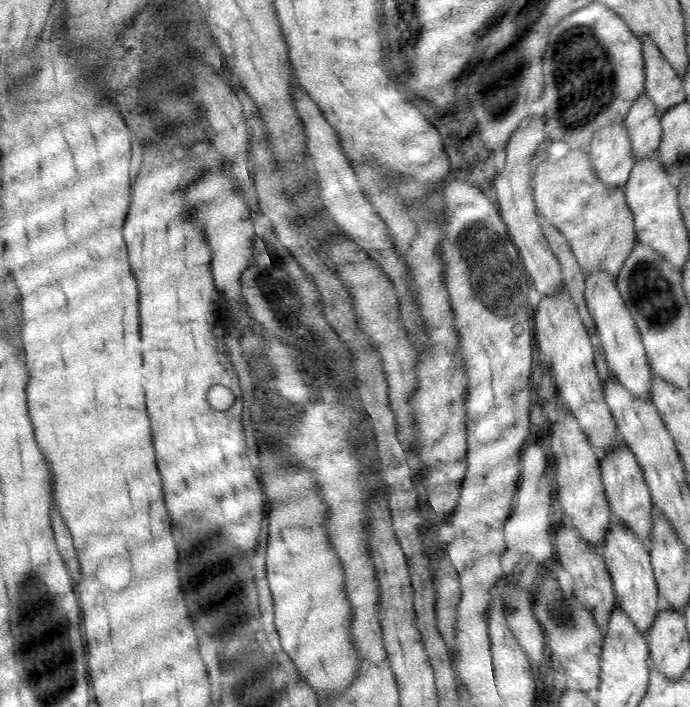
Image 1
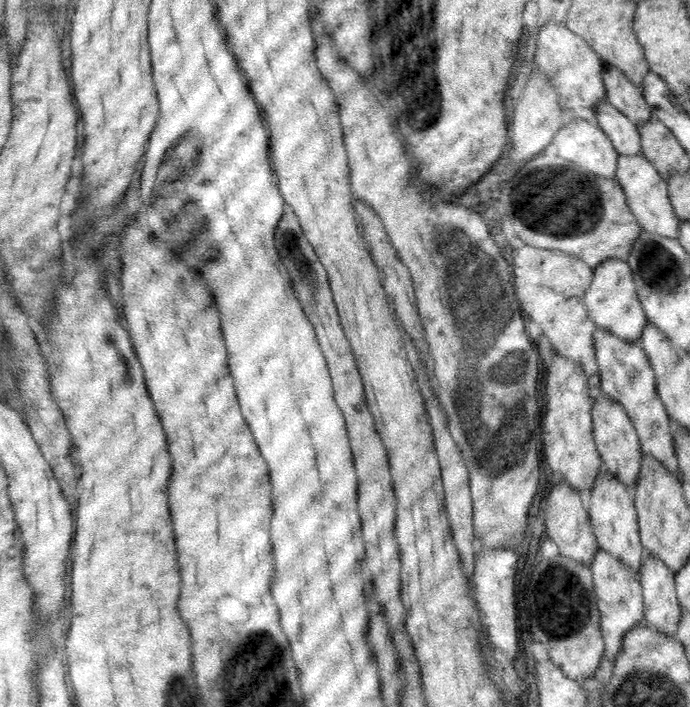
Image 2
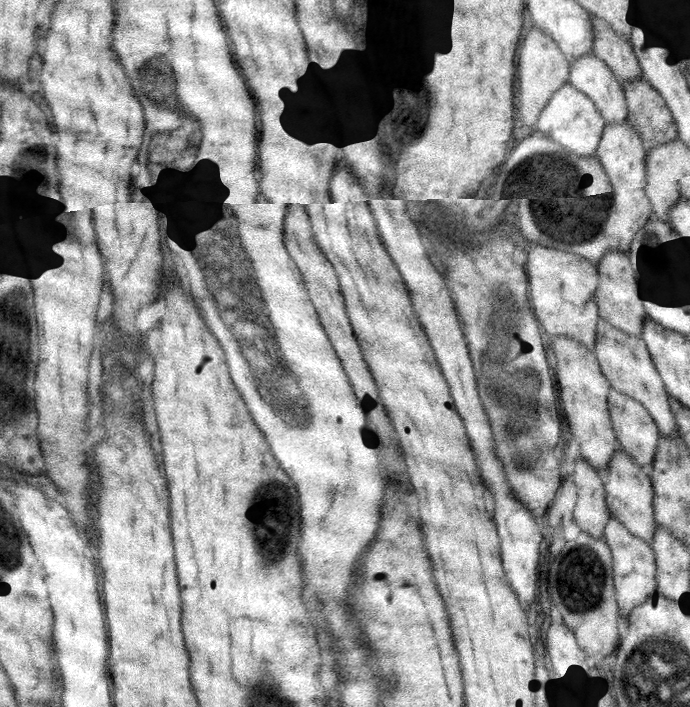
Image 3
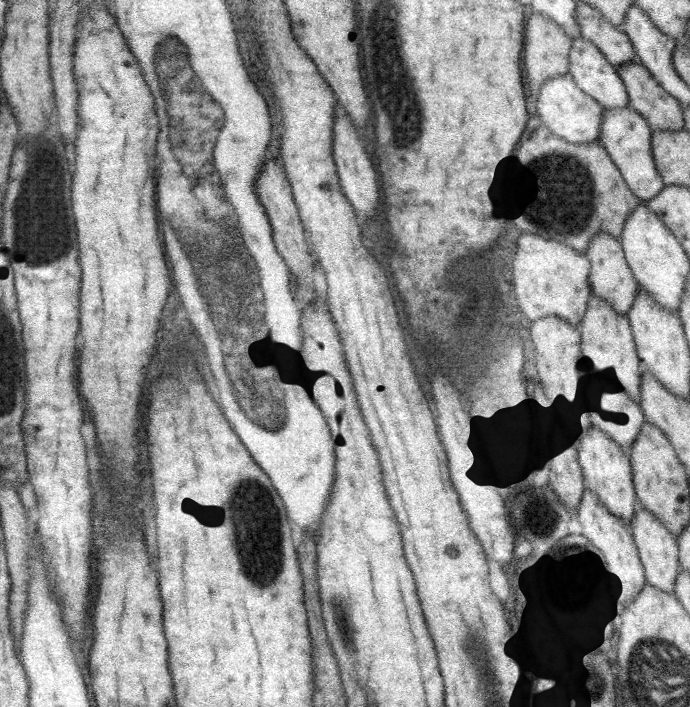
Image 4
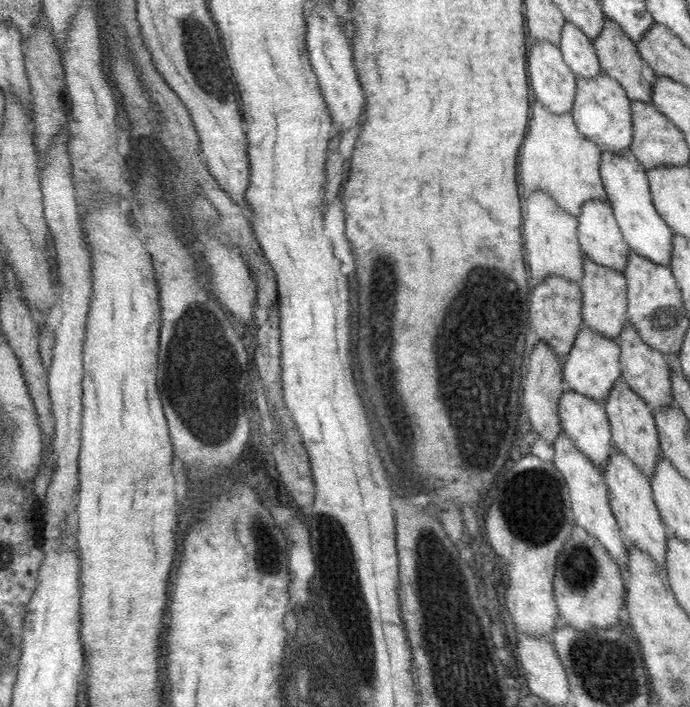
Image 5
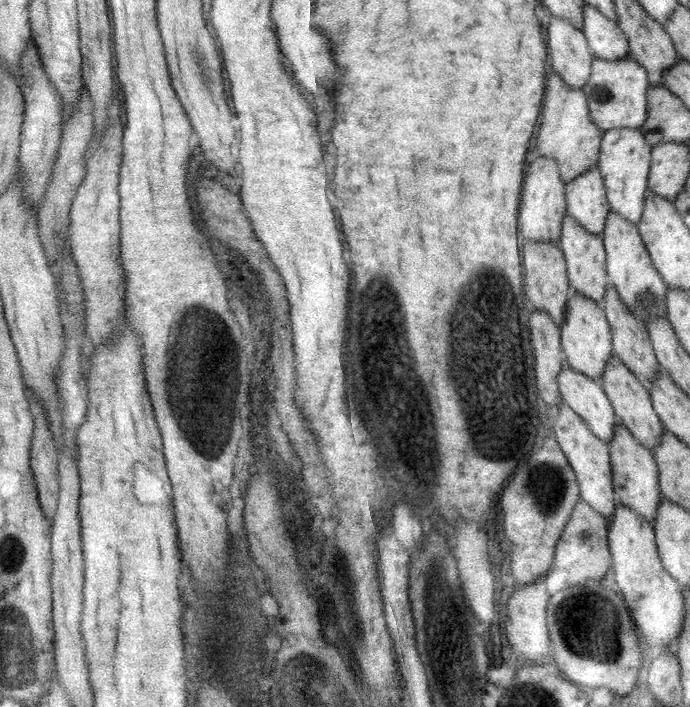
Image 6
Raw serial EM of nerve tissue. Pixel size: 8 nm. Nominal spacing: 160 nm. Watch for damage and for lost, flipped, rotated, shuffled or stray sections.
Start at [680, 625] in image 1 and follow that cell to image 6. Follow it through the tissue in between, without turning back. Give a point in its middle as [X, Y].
[634, 473]

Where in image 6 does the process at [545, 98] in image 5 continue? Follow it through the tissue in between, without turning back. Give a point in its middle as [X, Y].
[572, 57]

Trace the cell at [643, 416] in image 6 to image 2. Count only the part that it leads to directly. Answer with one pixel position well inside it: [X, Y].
[667, 527]

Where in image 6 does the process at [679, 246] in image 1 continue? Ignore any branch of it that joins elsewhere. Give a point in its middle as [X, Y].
[616, 88]

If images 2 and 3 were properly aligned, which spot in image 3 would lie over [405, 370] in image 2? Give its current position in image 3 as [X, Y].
[434, 376]

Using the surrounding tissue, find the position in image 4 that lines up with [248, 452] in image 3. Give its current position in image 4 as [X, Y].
[222, 445]

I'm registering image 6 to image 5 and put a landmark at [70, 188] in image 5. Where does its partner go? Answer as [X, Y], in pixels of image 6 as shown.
[76, 201]

